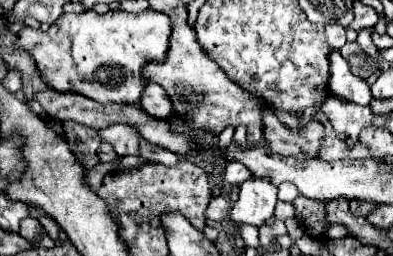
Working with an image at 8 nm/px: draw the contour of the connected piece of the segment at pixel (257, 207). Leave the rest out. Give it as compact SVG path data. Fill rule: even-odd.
M249 178L239 186L239 200L231 208L231 220L263 226L275 210L277 186L269 178Z

